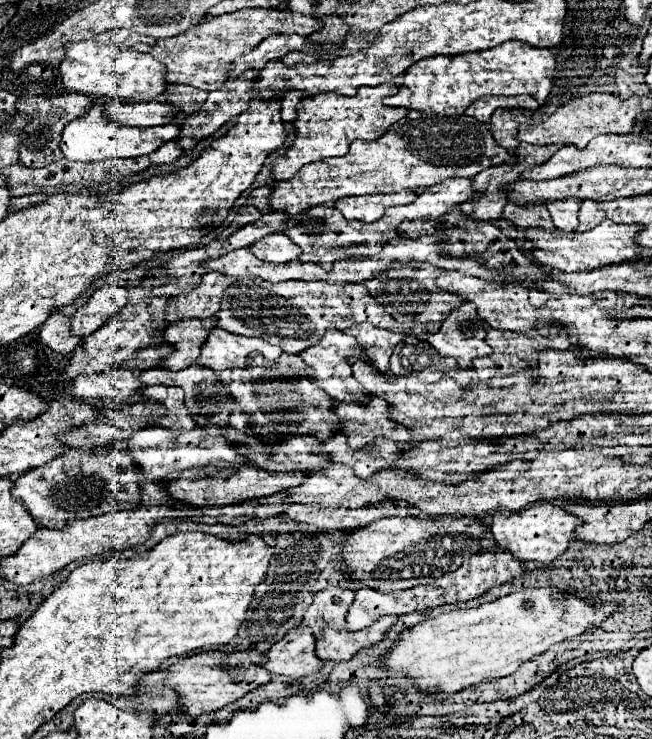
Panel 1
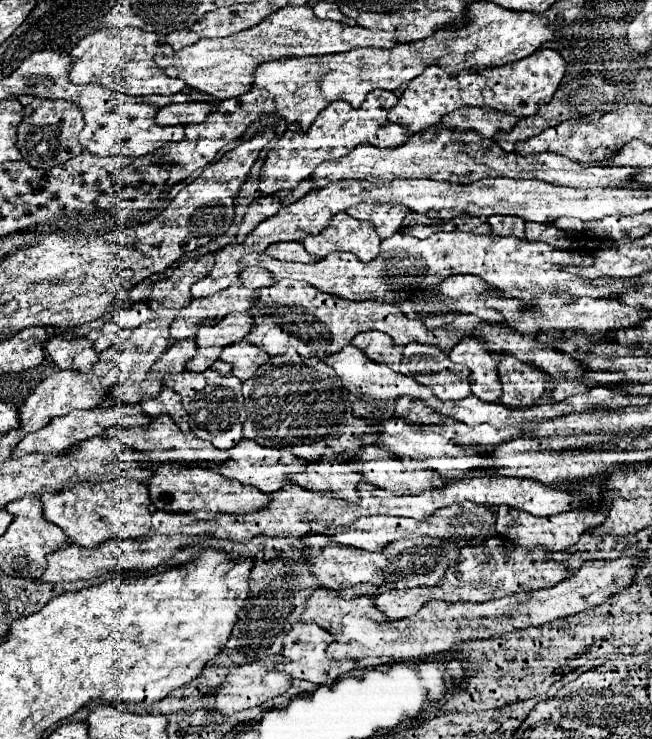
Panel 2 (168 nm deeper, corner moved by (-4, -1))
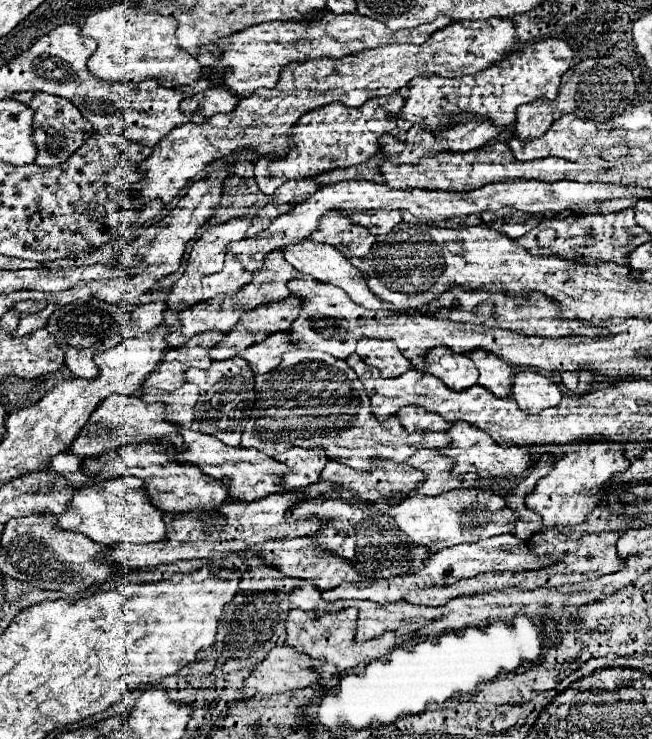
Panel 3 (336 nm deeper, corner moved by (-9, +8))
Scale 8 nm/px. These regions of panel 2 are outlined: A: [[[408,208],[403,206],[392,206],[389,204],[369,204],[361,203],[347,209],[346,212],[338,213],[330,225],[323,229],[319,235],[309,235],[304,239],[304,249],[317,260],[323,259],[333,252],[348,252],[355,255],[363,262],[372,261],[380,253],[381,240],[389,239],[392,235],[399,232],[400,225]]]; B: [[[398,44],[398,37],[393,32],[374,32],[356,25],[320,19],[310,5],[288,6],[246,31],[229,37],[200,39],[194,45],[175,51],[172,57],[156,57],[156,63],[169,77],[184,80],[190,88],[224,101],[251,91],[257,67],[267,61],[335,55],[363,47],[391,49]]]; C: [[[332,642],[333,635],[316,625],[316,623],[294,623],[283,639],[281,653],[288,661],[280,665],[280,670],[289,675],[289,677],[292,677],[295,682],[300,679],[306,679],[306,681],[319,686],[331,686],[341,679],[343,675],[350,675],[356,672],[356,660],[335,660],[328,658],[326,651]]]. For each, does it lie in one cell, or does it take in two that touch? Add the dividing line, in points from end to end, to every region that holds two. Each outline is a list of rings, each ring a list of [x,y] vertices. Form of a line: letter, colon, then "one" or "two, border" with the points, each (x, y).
A: two, border (345, 212), (353, 218), (370, 223), (377, 236), (381, 239)
B: one
C: one

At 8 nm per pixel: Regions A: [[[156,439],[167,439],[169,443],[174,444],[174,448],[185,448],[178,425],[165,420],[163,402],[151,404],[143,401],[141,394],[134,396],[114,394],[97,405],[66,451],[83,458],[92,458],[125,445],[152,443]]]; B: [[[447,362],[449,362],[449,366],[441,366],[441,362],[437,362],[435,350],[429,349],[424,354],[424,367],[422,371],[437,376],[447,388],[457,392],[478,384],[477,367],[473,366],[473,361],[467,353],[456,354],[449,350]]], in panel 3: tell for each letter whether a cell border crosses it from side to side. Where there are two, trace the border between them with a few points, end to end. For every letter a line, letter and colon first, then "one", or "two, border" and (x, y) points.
A: one
B: one

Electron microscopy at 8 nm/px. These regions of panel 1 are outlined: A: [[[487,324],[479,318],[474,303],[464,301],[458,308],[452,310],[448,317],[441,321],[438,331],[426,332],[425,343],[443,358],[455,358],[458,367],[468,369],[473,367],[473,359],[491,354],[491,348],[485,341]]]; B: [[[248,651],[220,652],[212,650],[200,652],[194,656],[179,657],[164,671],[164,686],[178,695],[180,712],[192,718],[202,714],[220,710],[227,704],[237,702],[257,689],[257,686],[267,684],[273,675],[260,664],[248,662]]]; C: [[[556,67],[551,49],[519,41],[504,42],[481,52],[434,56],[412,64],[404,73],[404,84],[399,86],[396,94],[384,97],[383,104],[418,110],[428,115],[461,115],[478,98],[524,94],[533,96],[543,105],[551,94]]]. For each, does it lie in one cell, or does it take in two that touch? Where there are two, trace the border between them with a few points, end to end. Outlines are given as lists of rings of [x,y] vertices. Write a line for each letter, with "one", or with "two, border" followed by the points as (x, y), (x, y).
A: one
B: one
C: one

